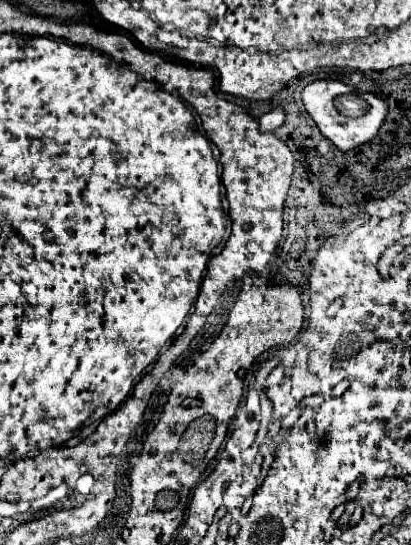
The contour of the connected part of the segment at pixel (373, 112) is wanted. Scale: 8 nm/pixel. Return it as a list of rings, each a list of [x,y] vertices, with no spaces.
[[[316,80],[316,82],[310,82],[302,90],[302,102],[304,102],[306,112],[312,116],[312,120],[320,128],[322,136],[328,138],[342,152],[352,150],[352,148],[356,148],[356,146],[372,140],[378,134],[378,130],[380,130],[380,126],[382,126],[382,122],[384,122],[384,118],[388,114],[388,106],[386,106],[386,102],[382,98],[378,98],[374,94],[362,94],[364,100],[368,102],[368,112],[362,114],[360,118],[346,118],[346,116],[342,116],[334,108],[334,98],[338,94],[346,94],[346,92],[350,92],[350,88],[346,84],[342,84],[342,82],[336,82],[336,80]]]

